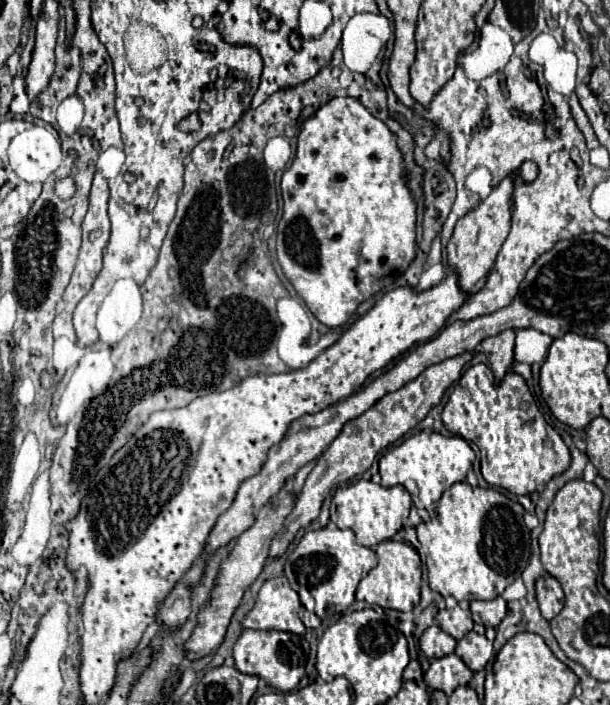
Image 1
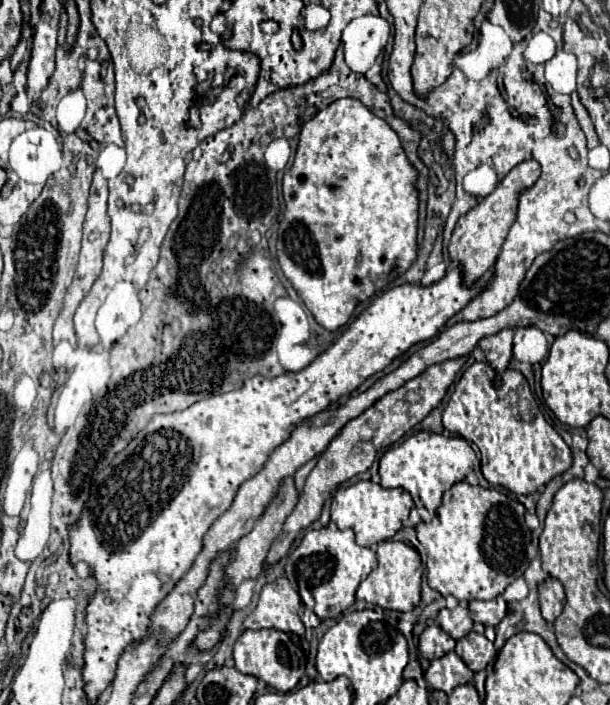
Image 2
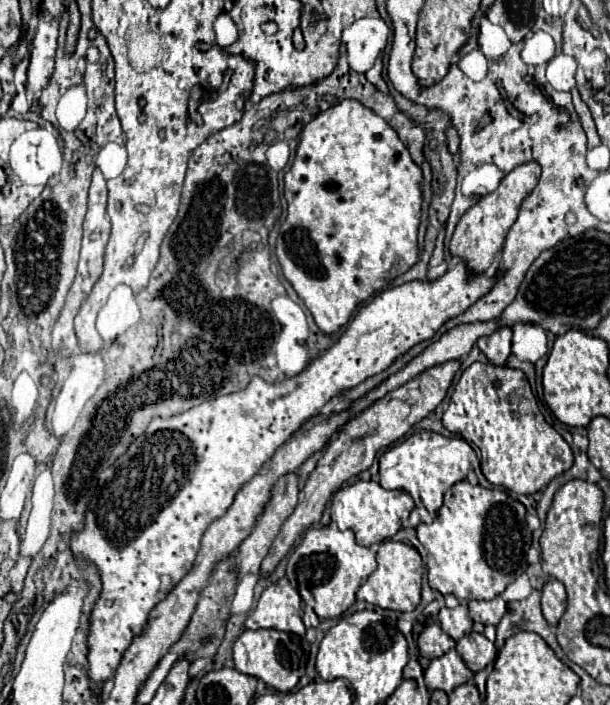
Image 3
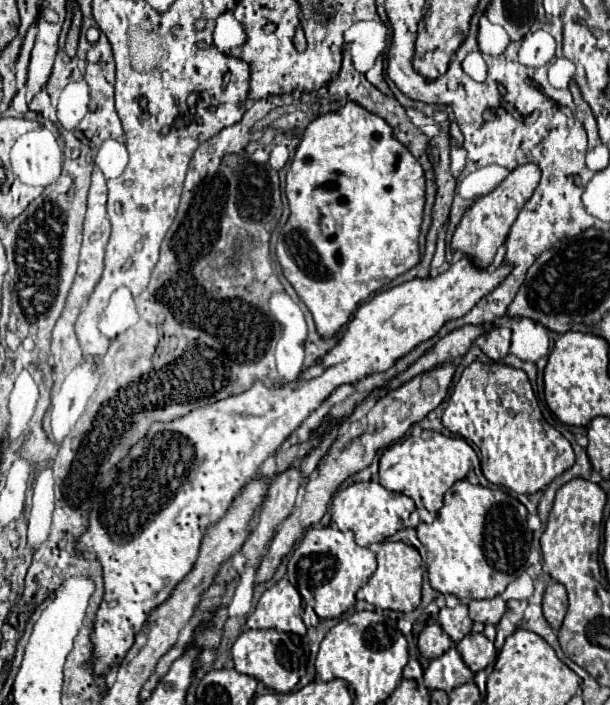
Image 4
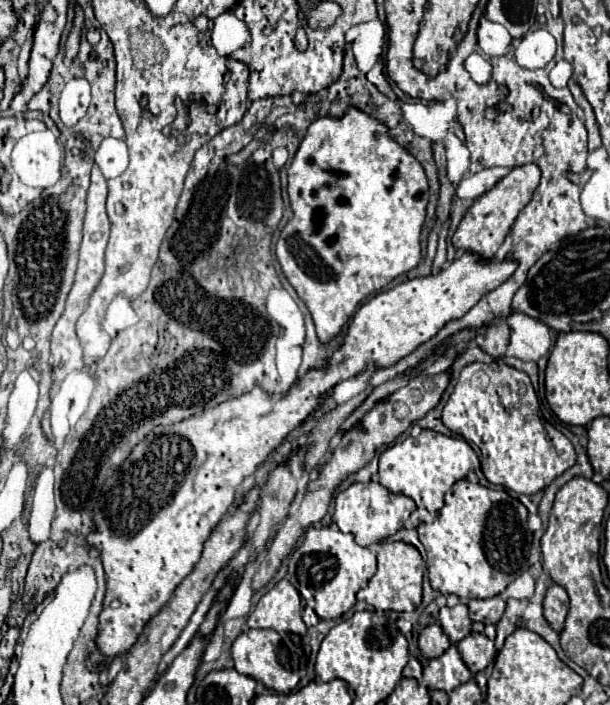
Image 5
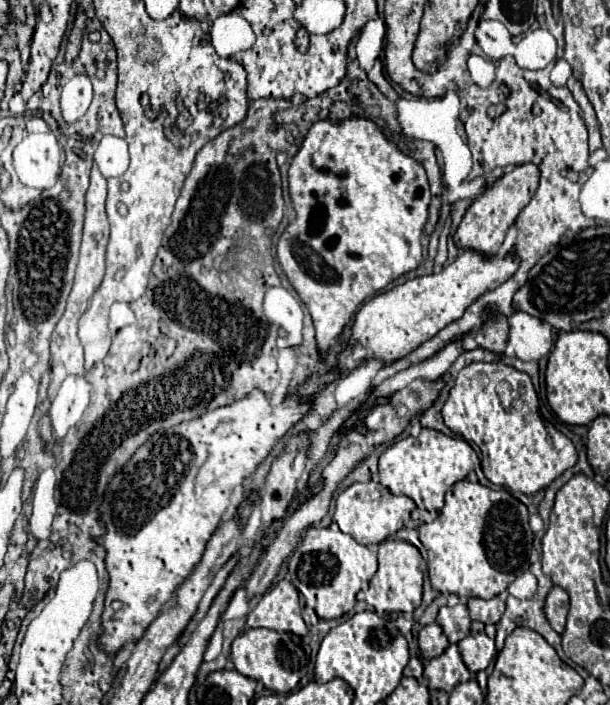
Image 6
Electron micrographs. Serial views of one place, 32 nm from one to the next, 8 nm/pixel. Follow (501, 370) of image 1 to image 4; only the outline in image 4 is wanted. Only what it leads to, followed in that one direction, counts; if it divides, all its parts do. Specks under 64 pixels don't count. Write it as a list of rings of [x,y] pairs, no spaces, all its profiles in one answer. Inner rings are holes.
[[[496,326],[488,334],[480,336],[476,340],[476,346],[492,360],[502,362],[508,356],[508,340],[512,336],[512,330],[508,326]]]

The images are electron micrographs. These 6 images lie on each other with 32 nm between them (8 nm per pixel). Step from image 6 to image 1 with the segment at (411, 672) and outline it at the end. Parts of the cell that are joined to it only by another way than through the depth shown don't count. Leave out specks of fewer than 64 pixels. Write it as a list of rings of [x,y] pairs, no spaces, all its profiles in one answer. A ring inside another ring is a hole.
[[[411,659],[409,665],[405,668],[403,672],[403,680],[404,681],[415,681],[418,685],[424,686],[424,679],[423,679],[423,670],[421,665],[417,660]]]

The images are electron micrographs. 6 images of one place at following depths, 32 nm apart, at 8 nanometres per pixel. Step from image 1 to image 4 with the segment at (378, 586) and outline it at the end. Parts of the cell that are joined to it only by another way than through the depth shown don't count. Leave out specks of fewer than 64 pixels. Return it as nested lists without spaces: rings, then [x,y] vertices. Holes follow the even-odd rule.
[[[390,540],[382,542],[378,550],[378,568],[370,576],[366,586],[357,592],[356,599],[364,600],[382,610],[412,612],[420,604],[422,576],[424,576],[424,564],[414,546]]]

